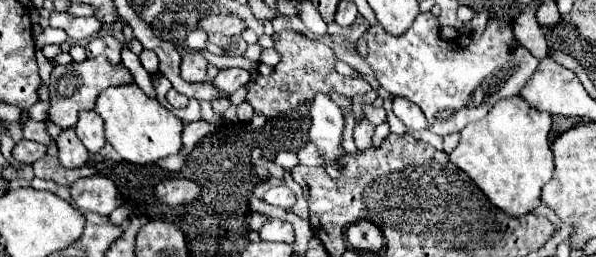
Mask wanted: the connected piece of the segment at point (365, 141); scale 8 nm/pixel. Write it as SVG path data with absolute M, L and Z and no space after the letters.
M363 119L363 121L355 127L353 137L355 137L355 145L357 145L359 151L365 151L365 149L371 149L371 147L373 147L373 143L371 143L373 129L375 129L375 125L371 125L367 119Z

